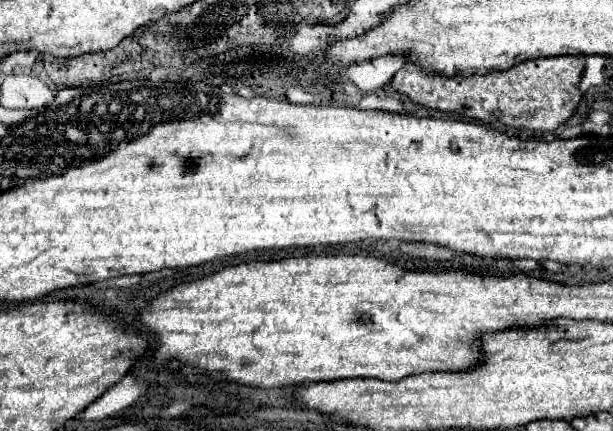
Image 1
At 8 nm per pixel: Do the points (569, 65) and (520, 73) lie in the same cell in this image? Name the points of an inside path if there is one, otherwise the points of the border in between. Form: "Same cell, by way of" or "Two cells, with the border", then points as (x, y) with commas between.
Same cell, by way of (548, 64), (537, 72)

